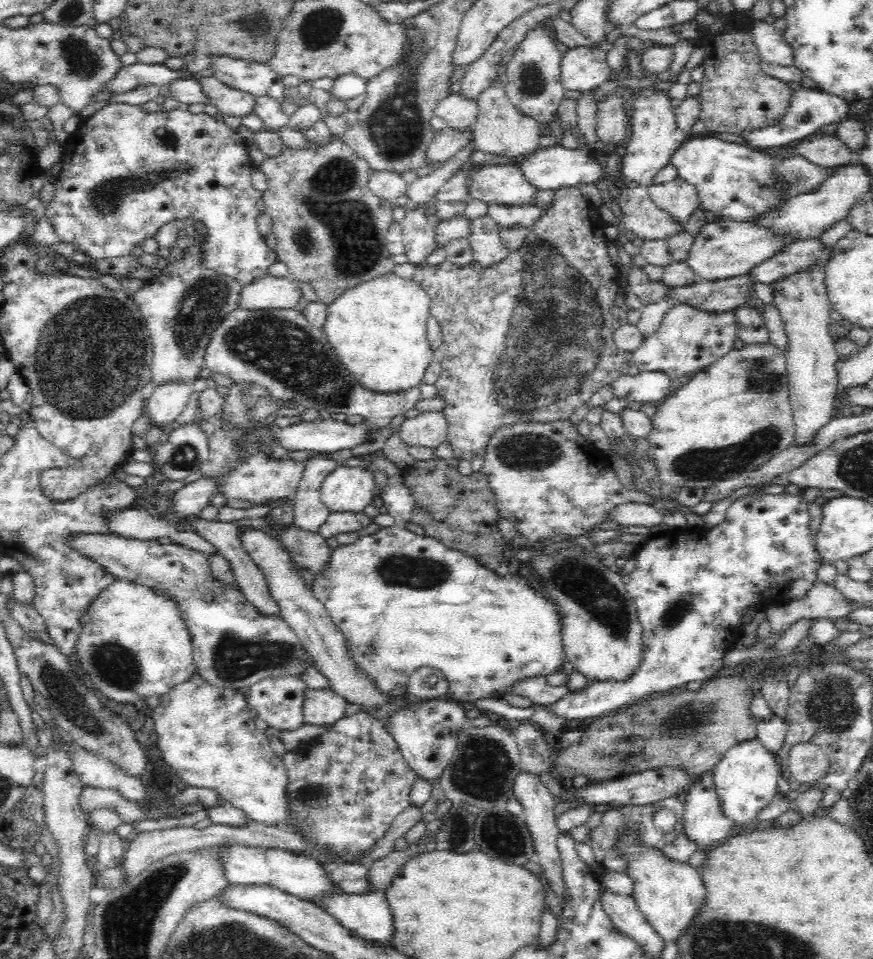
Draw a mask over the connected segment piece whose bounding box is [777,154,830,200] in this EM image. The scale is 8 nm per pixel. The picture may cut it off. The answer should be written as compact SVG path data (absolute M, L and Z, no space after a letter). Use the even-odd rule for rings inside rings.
M793 155L787 159L780 157L777 170L781 171L781 182L788 182L784 200L804 192L812 192L820 182L830 174L829 168L819 167L805 160L802 156Z

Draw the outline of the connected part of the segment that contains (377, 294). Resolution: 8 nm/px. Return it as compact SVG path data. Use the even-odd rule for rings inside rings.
M393 271L388 272L388 274L372 278L372 280L368 280L368 282L359 284L353 289L347 290L347 292L341 297L338 297L332 305L327 307L326 322L324 323L322 329L325 337L330 343L330 346L338 355L340 363L364 388L375 393L400 393L405 392L405 390L420 386L428 366L434 360L433 356L435 350L432 350L430 343L428 342L428 338L426 337L426 323L430 316L430 297L427 295L425 290L420 286L420 284L414 282L413 278L404 279Z

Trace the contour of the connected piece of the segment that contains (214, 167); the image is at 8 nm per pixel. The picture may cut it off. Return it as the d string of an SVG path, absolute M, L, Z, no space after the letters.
M214 76L210 78L203 78L199 80L202 84L202 89L206 92L206 97L210 99L210 103L216 106L219 116L211 117L206 113L192 114L189 111L183 112L180 109L170 110L170 112L146 112L141 106L108 103L103 106L102 110L96 110L90 118L83 120L82 125L75 134L67 137L65 143L62 144L62 158L59 167L57 168L56 180L54 183L54 198L52 202L45 207L45 215L50 221L56 237L62 242L72 244L78 252L84 252L86 256L90 256L91 263L101 258L118 258L119 256L128 256L136 248L141 246L146 238L156 238L162 226L168 225L170 222L177 221L178 219L191 218L194 221L200 221L206 229L208 234L206 238L206 245L204 246L204 260L205 265L217 273L232 277L238 281L242 288L247 287L251 282L268 276L268 268L277 261L277 254L275 250L268 247L264 238L258 232L257 218L260 214L265 213L263 193L252 187L250 174L257 166L254 165L250 158L250 147L248 137L243 131L233 130L223 122L223 117L237 116L244 118L250 113L254 112L256 106L256 98L252 94L241 92L229 88L226 84L217 80Z

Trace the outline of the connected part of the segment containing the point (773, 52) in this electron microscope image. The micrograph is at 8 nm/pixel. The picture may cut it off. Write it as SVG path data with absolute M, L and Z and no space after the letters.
M756 19L752 33L762 61L778 66L794 65L796 58L793 47L772 23Z

